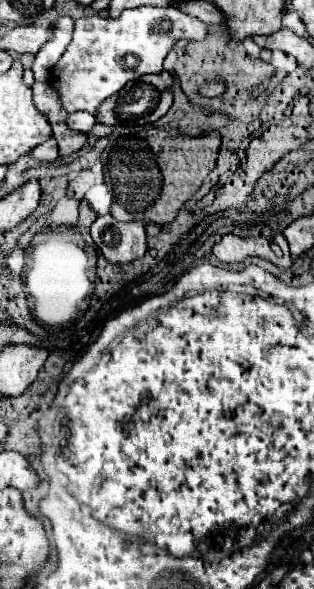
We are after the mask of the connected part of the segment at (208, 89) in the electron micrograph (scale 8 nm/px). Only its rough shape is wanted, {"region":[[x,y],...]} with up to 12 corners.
{"region":[[205,82],[199,94],[207,98],[221,96],[227,90],[223,82]]}

